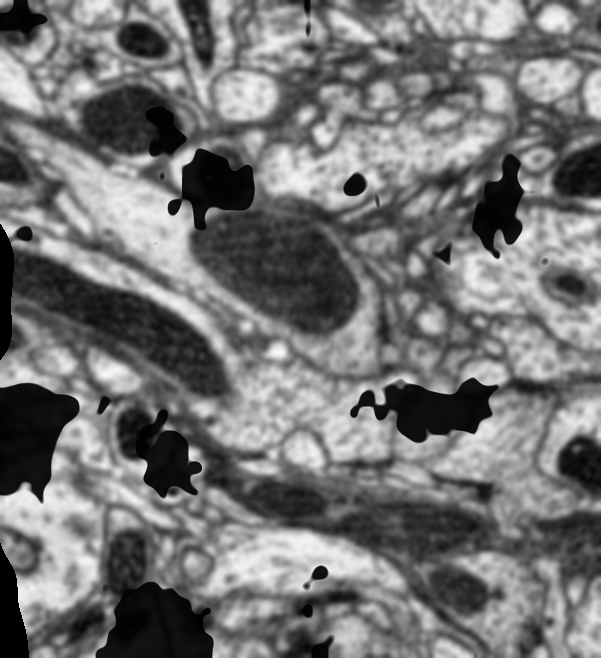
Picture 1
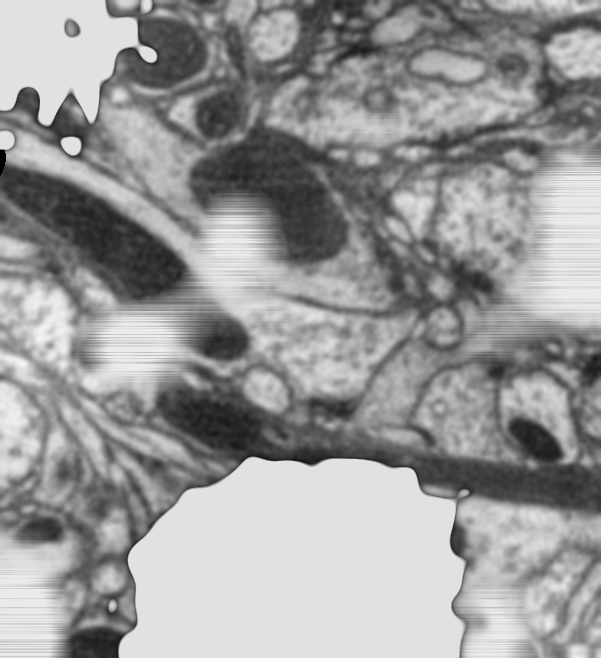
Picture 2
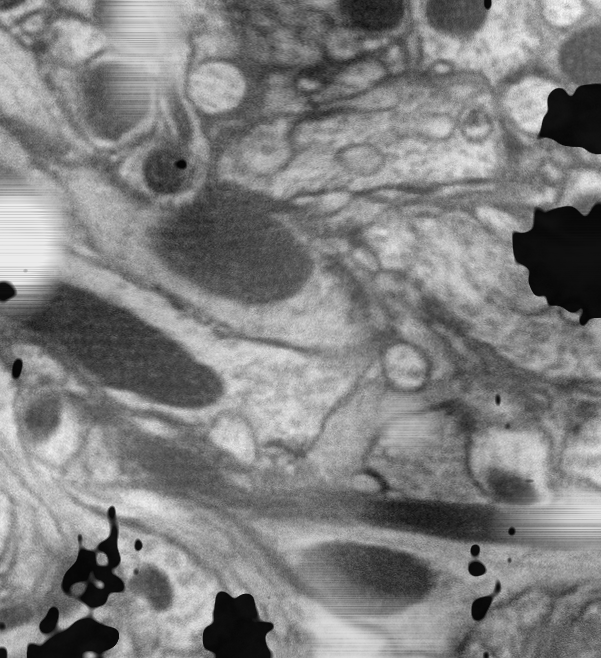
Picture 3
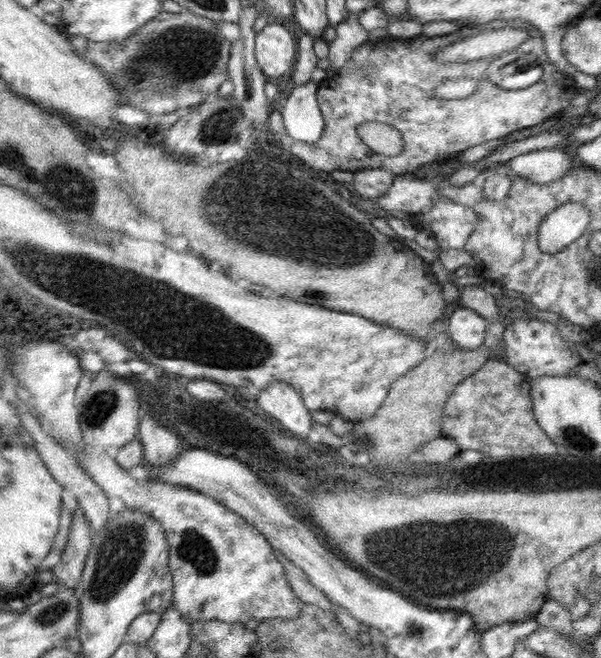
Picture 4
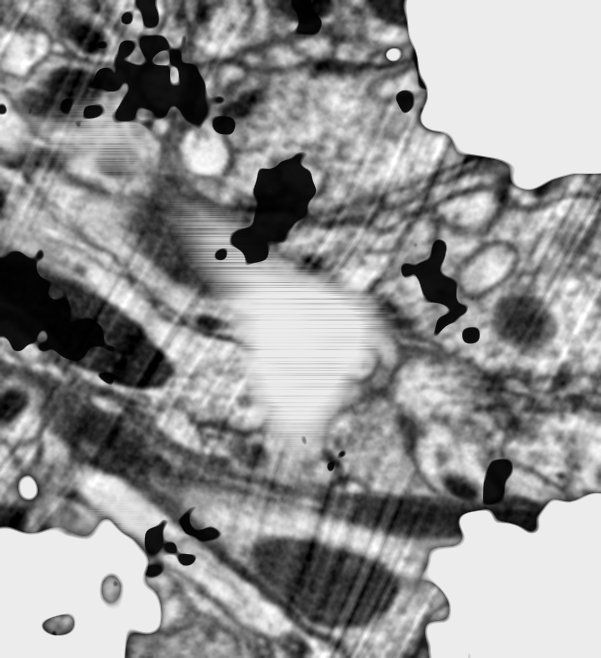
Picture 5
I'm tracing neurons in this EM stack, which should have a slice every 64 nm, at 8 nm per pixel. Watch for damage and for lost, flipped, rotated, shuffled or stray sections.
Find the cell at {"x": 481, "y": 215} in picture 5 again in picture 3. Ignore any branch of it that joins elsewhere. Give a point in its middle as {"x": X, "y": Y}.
{"x": 499, "y": 221}

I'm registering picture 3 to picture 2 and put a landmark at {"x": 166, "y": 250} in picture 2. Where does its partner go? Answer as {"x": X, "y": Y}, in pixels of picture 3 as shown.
{"x": 118, "y": 308}

